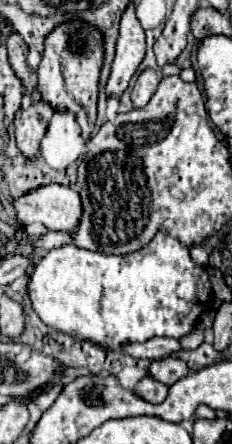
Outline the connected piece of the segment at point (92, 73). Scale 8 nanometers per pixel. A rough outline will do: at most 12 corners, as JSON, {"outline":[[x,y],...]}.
{"outline":[[79,20],[45,40],[39,92],[89,140],[101,34]]}

